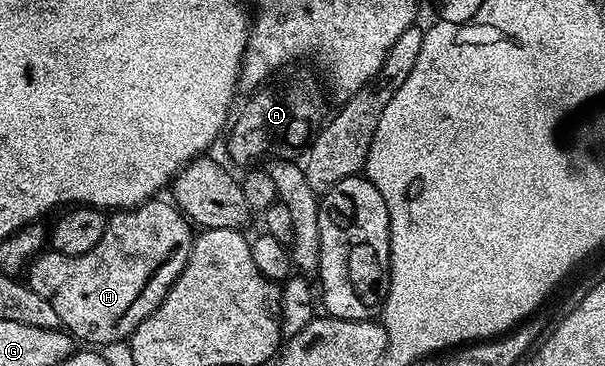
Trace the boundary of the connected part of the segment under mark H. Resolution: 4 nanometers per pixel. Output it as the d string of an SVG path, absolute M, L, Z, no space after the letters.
M156 197L140 207L116 210L99 244L81 257L65 257L47 249L30 260L27 286L57 309L60 324L76 340L84 339L87 345L130 340L137 325L161 306L167 290L185 269L193 242L192 224L178 207L161 200Z

